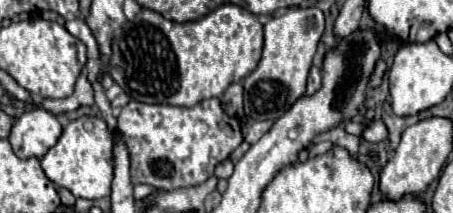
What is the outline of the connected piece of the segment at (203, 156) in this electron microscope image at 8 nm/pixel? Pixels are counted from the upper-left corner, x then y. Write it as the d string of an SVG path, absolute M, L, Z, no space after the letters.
M219 98L203 100L191 108L131 100L121 108L117 128L131 154L133 184L151 184L157 190L203 184L213 174L215 166L227 160L243 142L241 122L223 112Z

